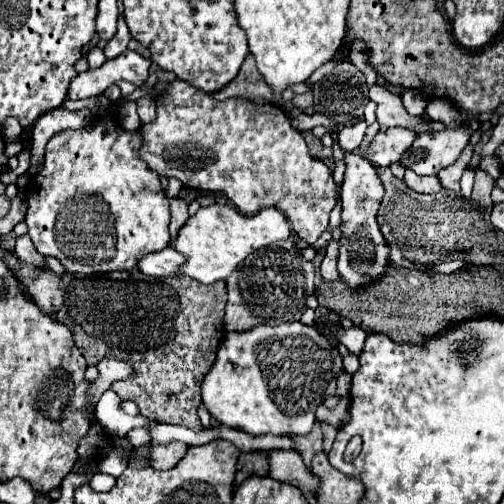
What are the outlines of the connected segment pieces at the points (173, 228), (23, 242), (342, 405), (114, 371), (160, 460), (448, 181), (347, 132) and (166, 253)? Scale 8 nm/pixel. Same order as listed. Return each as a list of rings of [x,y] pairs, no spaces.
[[[172,197],[170,199],[170,211],[172,211],[172,221],[170,221],[170,235],[176,237],[178,229],[182,223],[186,223],[186,219],[190,217],[188,215],[188,203],[180,197]]]
[[[22,235],[16,239],[16,253],[24,263],[34,263],[34,265],[44,265],[44,257],[34,249],[34,243],[30,241],[30,235]]]
[[[340,399],[340,403],[338,403],[334,409],[324,407],[324,401],[322,401],[322,403],[318,405],[316,417],[318,417],[320,421],[324,421],[324,423],[342,427],[342,423],[346,423],[348,417],[350,417],[350,413],[348,413],[348,399]]]
[[[102,359],[98,363],[98,371],[100,371],[100,377],[96,381],[92,381],[90,385],[90,401],[96,405],[96,401],[100,399],[100,395],[110,389],[110,385],[118,379],[126,379],[130,377],[132,373],[132,367],[128,363],[122,363],[122,361],[116,361],[116,359]]]
[[[168,443],[168,445],[152,445],[152,461],[150,465],[154,469],[172,469],[184,455],[186,455],[184,443]]]
[[[468,143],[468,147],[462,151],[460,161],[456,161],[454,165],[450,165],[450,167],[442,169],[442,173],[438,173],[440,183],[444,185],[444,189],[450,189],[450,191],[454,191],[454,193],[460,191],[460,177],[462,177],[464,171],[468,169],[468,163],[470,163],[472,155],[474,155],[474,149],[472,149]]]
[[[360,121],[352,127],[344,127],[340,131],[340,137],[338,137],[338,143],[344,151],[358,151],[364,135],[366,135],[366,129],[368,129],[368,123],[366,121]]]
[[[166,247],[156,253],[148,253],[138,261],[138,269],[150,277],[168,277],[172,273],[180,273],[178,267],[182,265],[184,257],[176,253],[172,247]]]

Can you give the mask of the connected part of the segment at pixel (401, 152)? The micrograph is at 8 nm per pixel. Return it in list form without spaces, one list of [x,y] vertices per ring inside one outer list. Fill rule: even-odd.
[[[390,127],[386,131],[380,131],[368,151],[368,159],[374,165],[392,165],[406,155],[414,139],[416,133],[404,127]]]

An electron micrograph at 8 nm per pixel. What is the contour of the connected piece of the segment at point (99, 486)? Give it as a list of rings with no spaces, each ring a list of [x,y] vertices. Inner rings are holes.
[[[96,473],[96,475],[90,479],[90,487],[92,487],[94,491],[110,491],[114,485],[116,485],[116,477],[106,475],[106,473]]]

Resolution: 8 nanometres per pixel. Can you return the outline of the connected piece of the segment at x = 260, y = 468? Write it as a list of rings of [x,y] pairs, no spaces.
[[[250,451],[242,453],[238,459],[238,473],[236,473],[236,485],[244,481],[248,475],[266,475],[268,473],[268,453],[270,451]]]

